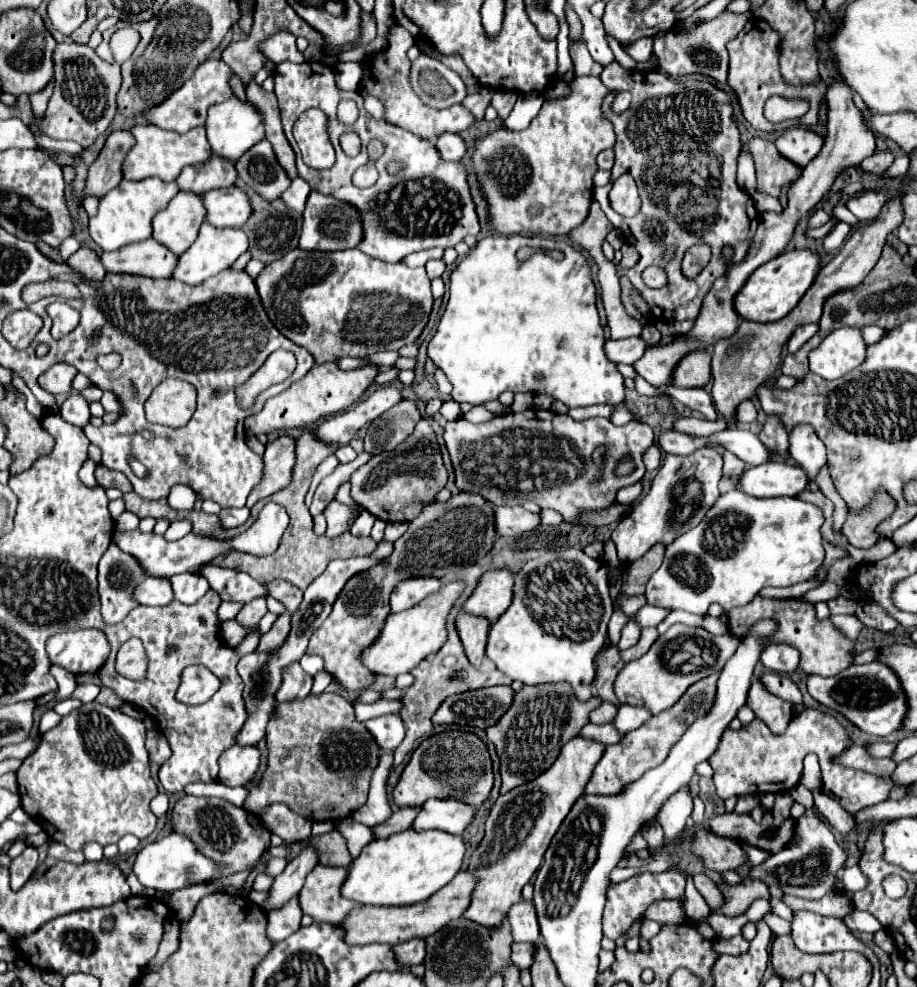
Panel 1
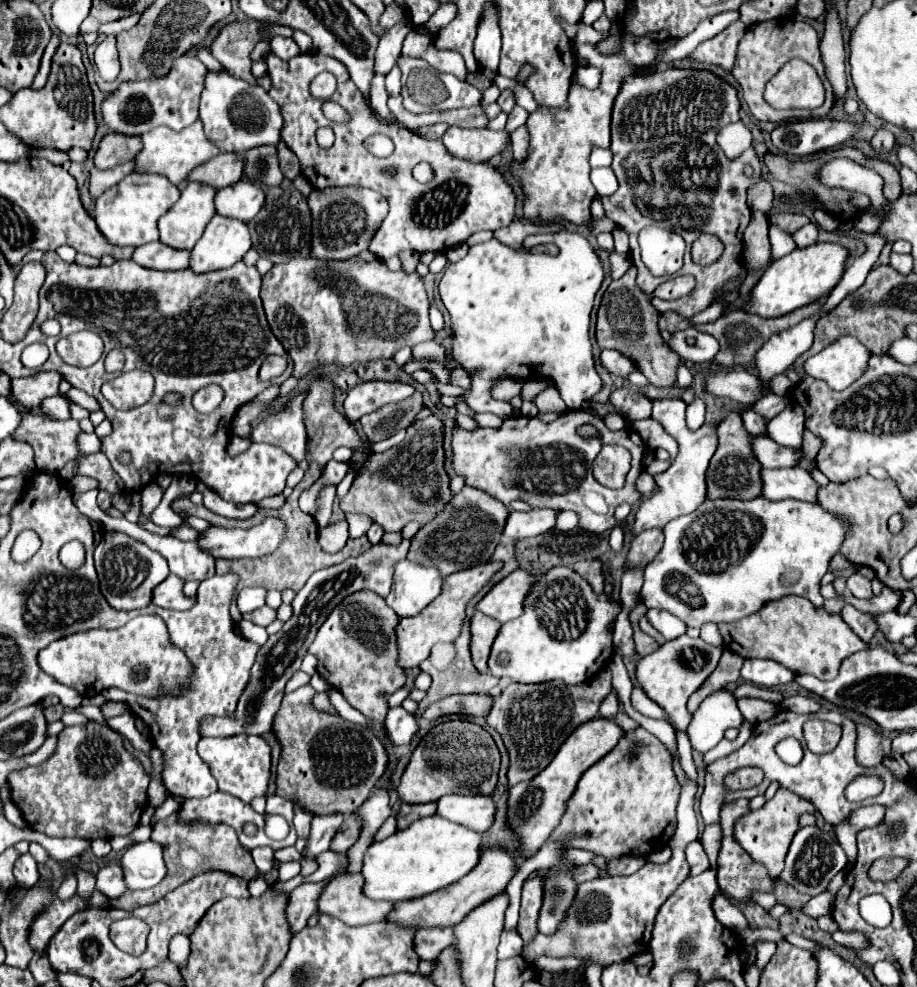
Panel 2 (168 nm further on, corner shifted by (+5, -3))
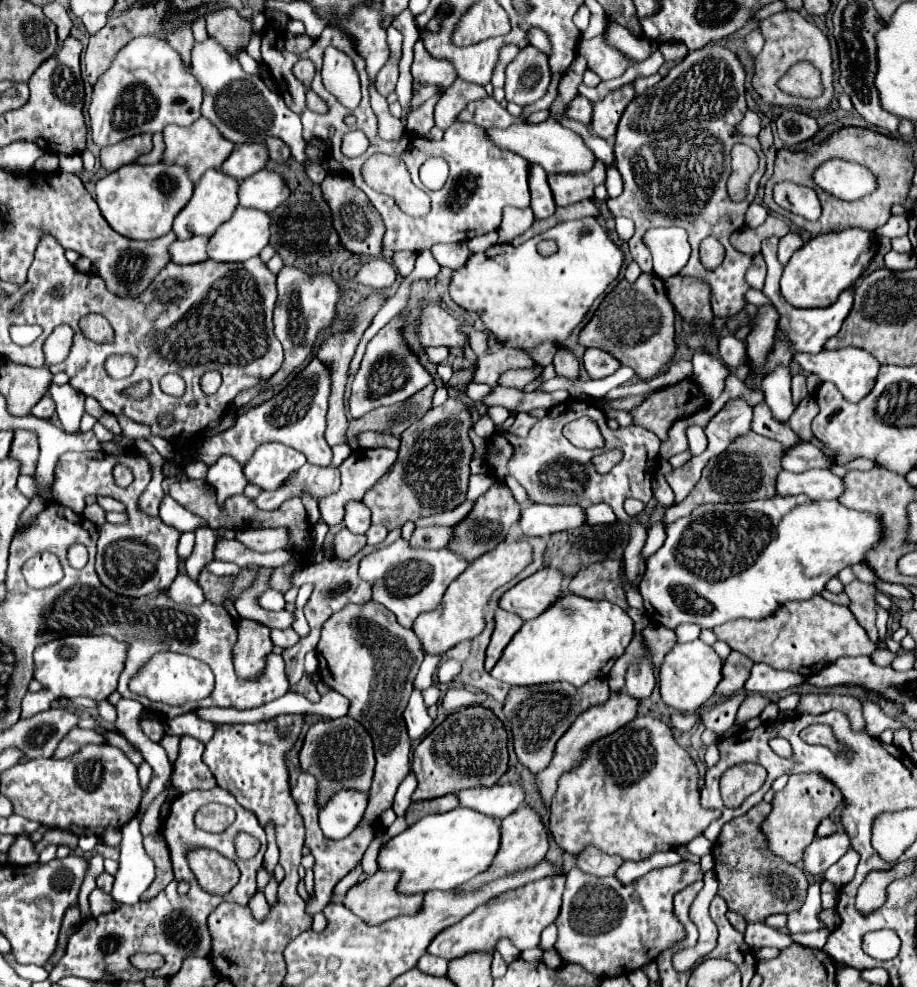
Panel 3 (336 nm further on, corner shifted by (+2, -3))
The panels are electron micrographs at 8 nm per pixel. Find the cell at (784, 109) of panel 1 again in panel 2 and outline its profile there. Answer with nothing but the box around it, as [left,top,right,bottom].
[764,60,824,110]

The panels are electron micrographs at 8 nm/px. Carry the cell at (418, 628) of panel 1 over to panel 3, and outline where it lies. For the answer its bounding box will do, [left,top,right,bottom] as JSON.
[413,540,531,654]

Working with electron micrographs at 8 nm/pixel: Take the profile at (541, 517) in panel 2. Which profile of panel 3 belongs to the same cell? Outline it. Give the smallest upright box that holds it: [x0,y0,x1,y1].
[519,504,585,536]

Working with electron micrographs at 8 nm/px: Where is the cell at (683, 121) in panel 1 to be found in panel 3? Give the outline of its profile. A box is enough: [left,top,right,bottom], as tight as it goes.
[607,46,765,318]

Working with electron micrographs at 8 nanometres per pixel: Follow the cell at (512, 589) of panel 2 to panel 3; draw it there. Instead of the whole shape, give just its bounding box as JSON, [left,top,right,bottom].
[499,568,563,620]

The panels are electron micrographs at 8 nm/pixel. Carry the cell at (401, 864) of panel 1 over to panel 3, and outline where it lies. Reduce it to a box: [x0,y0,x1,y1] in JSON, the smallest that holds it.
[377,808,499,896]

